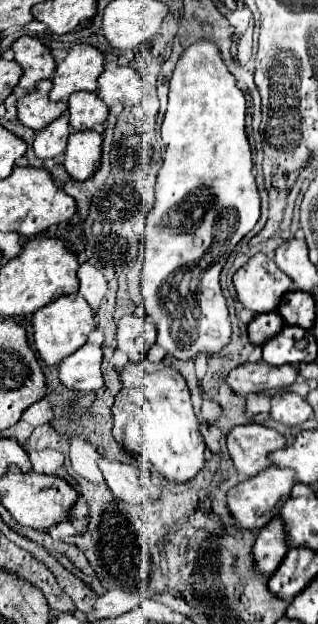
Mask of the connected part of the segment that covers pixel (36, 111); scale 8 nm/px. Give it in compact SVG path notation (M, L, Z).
M45 79L37 83L37 89L33 93L27 93L23 99L17 101L19 121L31 127L33 131L47 127L53 119L57 119L67 109L63 101L51 101L49 91L51 91L51 79Z

